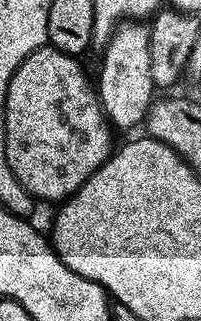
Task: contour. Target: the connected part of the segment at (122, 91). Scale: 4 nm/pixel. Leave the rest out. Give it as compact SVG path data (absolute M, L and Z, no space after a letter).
M125 20L116 27L108 45L103 47L100 82L98 78L100 106L117 131L132 130L139 122L141 125L152 107L154 87L150 76L150 34L151 29L143 21Z

